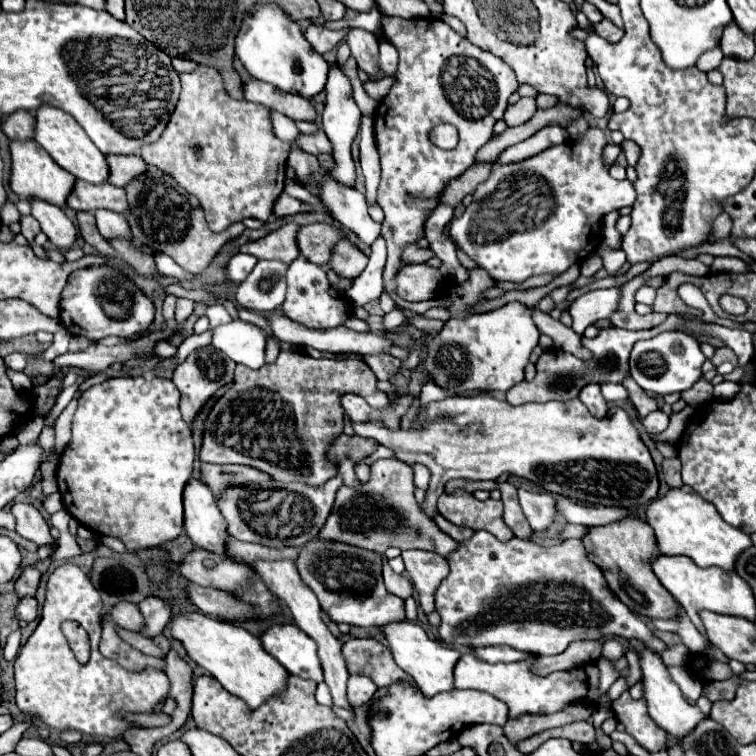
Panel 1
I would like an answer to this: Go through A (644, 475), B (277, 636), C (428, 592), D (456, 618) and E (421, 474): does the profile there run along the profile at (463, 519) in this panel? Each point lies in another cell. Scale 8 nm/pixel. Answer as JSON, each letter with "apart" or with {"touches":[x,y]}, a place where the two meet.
{"A":{"touches":[438,500]},"B":"apart","C":"apart","D":{"touches":[494,535]},"E":"apart"}

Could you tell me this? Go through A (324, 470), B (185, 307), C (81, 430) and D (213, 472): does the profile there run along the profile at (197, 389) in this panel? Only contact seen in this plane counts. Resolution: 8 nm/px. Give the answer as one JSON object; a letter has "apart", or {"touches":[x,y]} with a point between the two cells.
{"A":{"touches":[233,372]},"B":"apart","C":{"touches":[178,401]},"D":"apart"}

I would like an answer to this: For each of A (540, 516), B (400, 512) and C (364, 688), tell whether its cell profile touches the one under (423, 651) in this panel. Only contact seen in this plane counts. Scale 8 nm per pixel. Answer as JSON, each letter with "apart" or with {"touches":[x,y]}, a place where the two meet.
{"A":"apart","B":"apart","C":"apart"}

